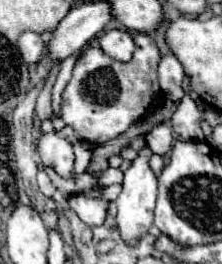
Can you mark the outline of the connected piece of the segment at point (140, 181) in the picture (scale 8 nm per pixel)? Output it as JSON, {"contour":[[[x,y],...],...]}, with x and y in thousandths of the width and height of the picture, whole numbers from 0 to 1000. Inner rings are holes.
{"contour":[[[653,553],[626,576],[626,598],[608,598],[599,629],[563,652],[554,727],[518,758],[518,780],[527,780],[527,811],[518,811],[527,871],[536,871],[545,902],[554,902],[554,917],[581,924],[581,932],[617,932],[635,917],[635,902],[671,879],[680,848],[689,848],[689,788],[698,788],[698,742],[707,742],[707,667],[671,636],[680,583],[689,576],[671,568],[671,553]]]}

